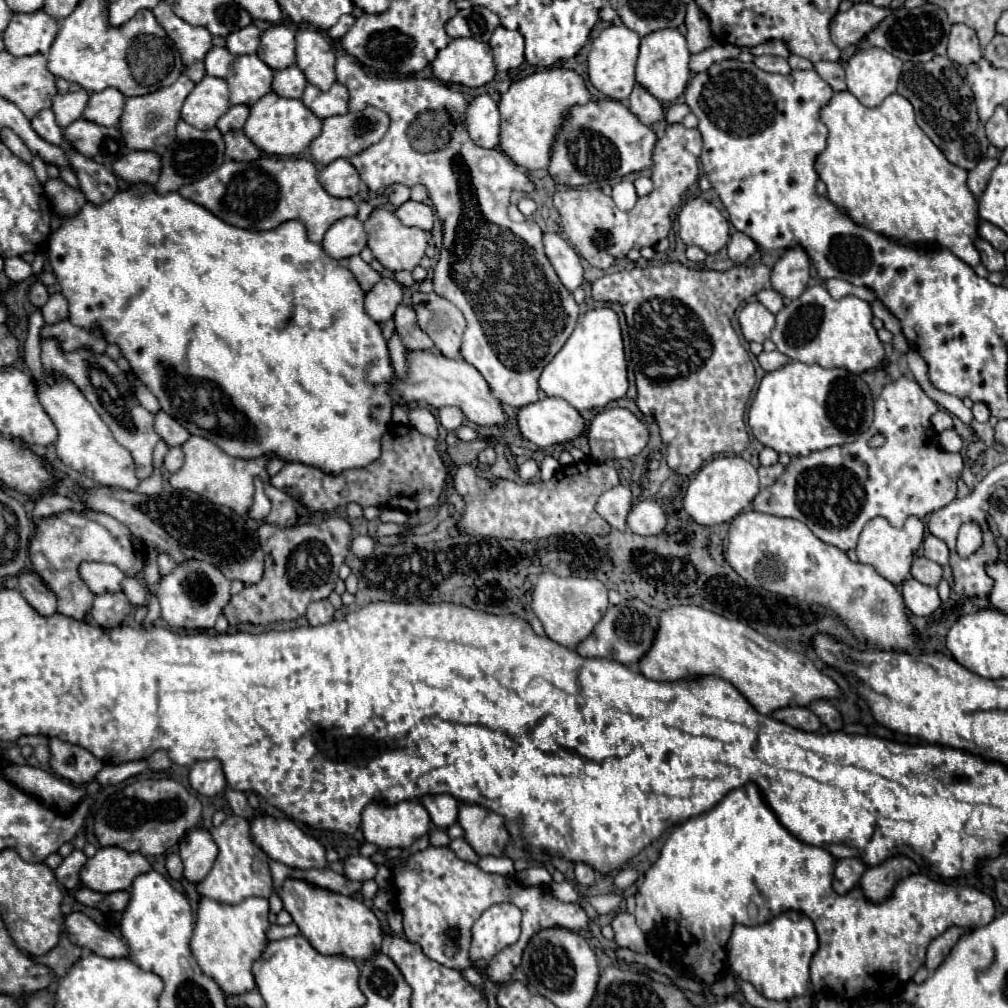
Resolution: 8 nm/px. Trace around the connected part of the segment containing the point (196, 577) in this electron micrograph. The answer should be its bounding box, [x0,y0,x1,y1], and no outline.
[157,559,231,629]

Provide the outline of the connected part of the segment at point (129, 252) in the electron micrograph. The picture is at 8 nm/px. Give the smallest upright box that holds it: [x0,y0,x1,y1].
[49,183,393,473]

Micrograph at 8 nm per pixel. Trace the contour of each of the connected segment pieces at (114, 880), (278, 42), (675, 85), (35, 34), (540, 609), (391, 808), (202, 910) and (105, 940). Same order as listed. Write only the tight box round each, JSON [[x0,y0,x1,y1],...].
[[81,847,151,893],[257,23,295,71],[635,29,689,103],[3,9,59,55],[531,573,609,649],[363,799,429,849],[191,897,269,995],[65,913,129,959]]

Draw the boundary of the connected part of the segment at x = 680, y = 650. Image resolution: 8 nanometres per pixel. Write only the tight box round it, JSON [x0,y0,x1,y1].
[639,605,841,715]

